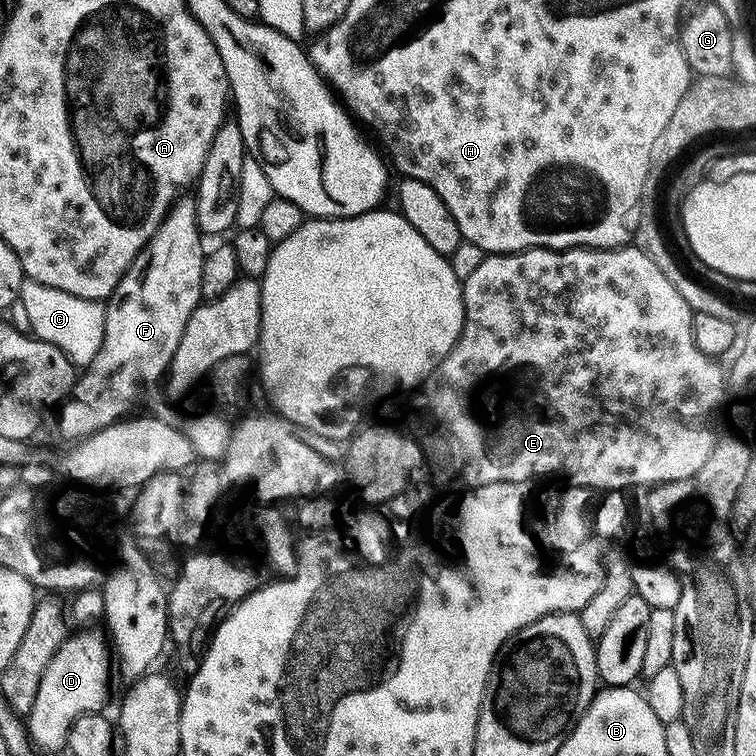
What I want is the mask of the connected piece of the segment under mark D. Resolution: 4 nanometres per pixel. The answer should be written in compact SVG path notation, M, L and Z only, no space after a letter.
M84 626L76 633L65 635L64 641L58 646L58 650L54 654L54 658L50 658L50 664L46 666L46 672L42 674L42 682L38 682L38 694L34 697L34 706L26 714L26 727L28 730L28 738L33 749L41 748L44 752L64 752L68 746L68 734L70 732L70 726L78 719L79 716L86 716L89 714L96 714L101 711L100 708L108 700L108 664L110 668L110 641L103 631L100 632L96 629L96 626Z

